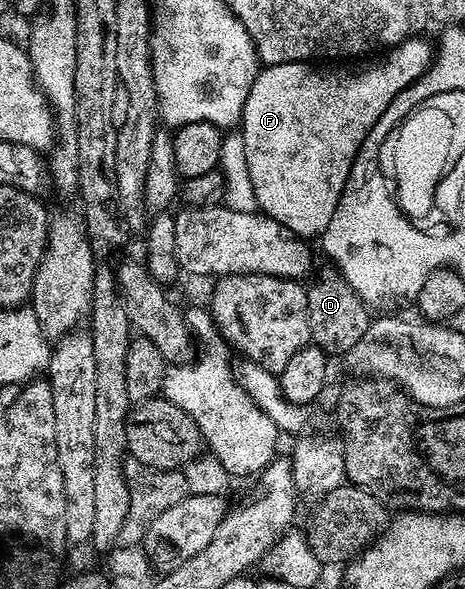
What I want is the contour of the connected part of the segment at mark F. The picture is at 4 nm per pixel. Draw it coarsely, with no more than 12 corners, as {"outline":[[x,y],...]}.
{"outline":[[367,67],[259,70],[240,130],[261,214],[322,236],[354,158],[430,70]]}

